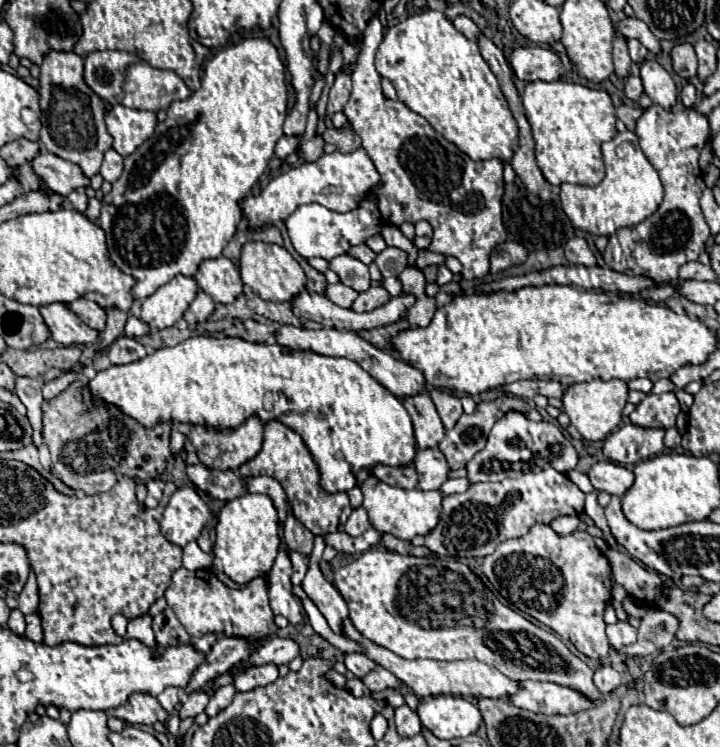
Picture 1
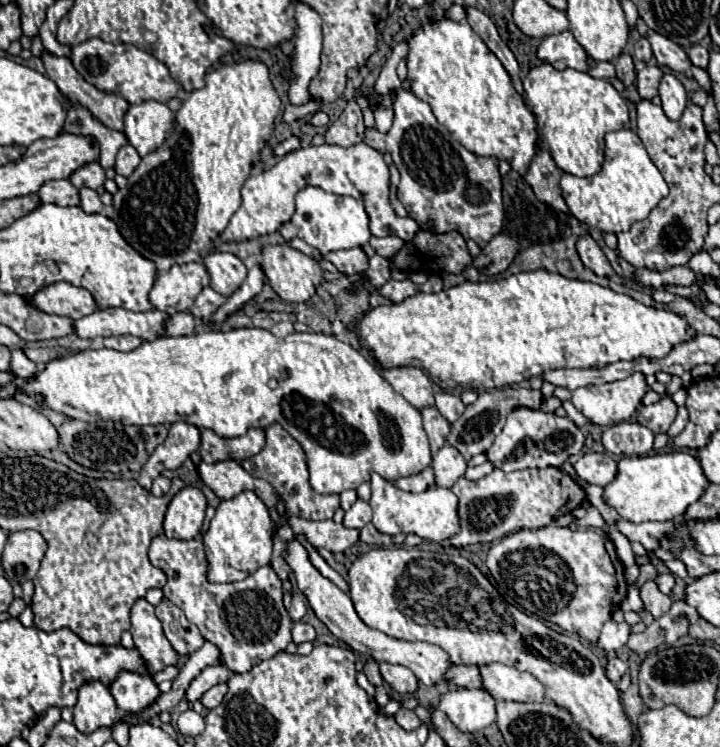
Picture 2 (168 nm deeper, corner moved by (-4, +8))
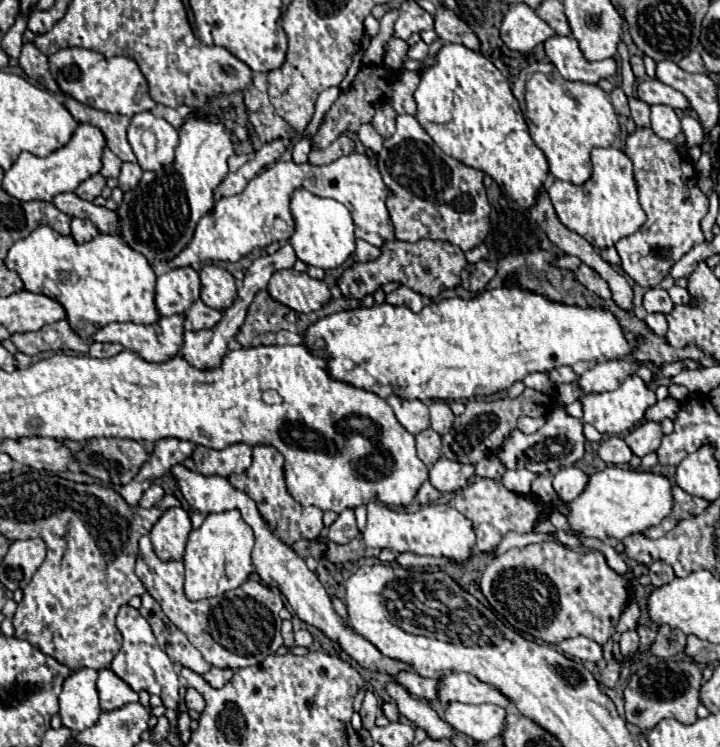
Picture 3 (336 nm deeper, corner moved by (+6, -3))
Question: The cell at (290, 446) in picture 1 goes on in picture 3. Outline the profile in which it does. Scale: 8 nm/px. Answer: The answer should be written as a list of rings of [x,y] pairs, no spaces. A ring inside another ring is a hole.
[[[255,445],[253,447],[253,463],[249,469],[245,469],[239,475],[229,475],[229,483],[247,493],[255,503],[261,513],[261,517],[267,521],[267,525],[275,531],[275,535],[283,543],[295,543],[299,539],[315,539],[319,537],[323,529],[323,511],[317,507],[303,507],[299,505],[285,483],[285,473],[283,473],[283,455],[271,447],[271,445]]]

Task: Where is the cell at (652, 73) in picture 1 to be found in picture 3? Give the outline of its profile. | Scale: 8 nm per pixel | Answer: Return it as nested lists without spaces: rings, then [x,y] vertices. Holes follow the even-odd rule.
[[[651,105],[651,129],[661,139],[675,139],[675,135],[681,131],[681,121],[675,109],[669,105]]]

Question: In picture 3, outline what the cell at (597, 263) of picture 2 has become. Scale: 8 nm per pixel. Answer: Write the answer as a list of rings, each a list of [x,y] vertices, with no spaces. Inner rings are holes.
[[[585,263],[579,265],[579,269],[577,269],[575,275],[577,275],[579,283],[585,285],[589,291],[597,293],[603,299],[609,299],[611,297],[611,291],[609,291],[609,285],[605,283],[605,279],[601,279],[601,275],[597,275],[597,271],[593,271],[591,267],[587,267]]]

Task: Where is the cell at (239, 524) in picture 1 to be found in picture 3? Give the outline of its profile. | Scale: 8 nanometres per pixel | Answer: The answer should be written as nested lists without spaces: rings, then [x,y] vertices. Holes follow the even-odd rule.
[[[237,509],[207,515],[203,525],[191,531],[183,555],[187,597],[191,601],[199,601],[205,597],[219,597],[245,583],[253,573],[251,549],[253,549],[253,531],[241,519],[241,513]]]

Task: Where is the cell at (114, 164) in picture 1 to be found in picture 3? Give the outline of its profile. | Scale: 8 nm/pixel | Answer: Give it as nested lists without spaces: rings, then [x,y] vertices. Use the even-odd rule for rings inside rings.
[[[123,163],[121,165],[121,173],[117,177],[119,179],[119,189],[121,191],[133,189],[139,183],[141,175],[143,175],[143,171],[141,171],[141,167],[137,163]]]

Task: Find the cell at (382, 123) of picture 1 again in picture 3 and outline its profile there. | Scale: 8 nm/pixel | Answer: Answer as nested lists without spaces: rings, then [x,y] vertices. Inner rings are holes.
[[[397,115],[397,131],[385,139],[377,155],[379,173],[391,191],[387,209],[399,241],[449,241],[463,251],[479,247],[489,233],[489,201],[483,187],[485,173],[445,155],[413,115]]]

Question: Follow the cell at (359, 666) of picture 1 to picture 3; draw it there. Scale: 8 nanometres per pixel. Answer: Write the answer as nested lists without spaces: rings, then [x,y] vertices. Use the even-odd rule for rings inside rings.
[[[367,691],[365,693],[365,699],[363,699],[363,707],[361,707],[361,717],[363,717],[363,727],[365,729],[371,729],[371,727],[375,727],[375,715],[377,715],[377,711],[379,711],[379,703],[377,703],[377,697],[371,693],[371,691]]]

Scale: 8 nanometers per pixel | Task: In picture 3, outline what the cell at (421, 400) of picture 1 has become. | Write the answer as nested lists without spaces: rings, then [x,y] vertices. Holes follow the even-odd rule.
[[[425,429],[415,439],[417,439],[417,455],[419,455],[419,459],[427,467],[431,467],[441,457],[441,437],[433,429]]]

